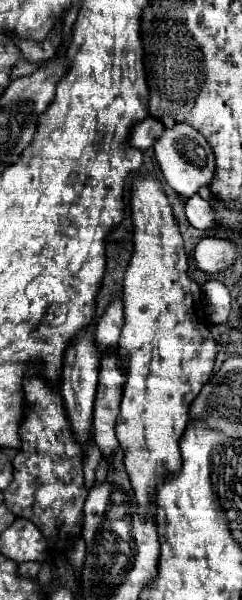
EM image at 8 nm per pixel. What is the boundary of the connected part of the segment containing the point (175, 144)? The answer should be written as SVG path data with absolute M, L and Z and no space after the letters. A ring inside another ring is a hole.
M178 121L174 125L174 129L168 129L158 139L158 143L154 145L154 153L156 153L156 159L160 163L166 183L184 199L194 197L202 187L210 187L210 183L216 175L216 157L212 153L210 145L194 127L190 127L182 121Z

